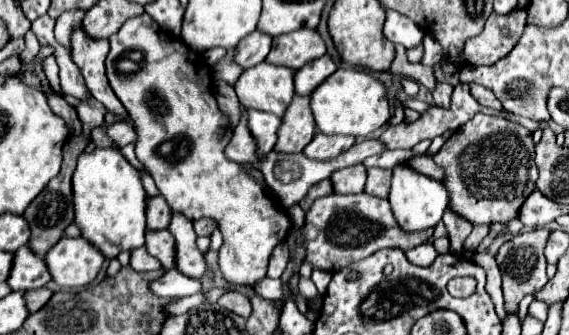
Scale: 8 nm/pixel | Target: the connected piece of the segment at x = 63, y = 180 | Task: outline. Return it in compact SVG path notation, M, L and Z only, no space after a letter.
M76 136L76 138L70 138L66 142L66 148L64 148L64 162L62 162L62 170L56 178L50 180L50 184L34 198L34 202L26 208L24 216L26 220L30 220L30 230L32 230L32 236L30 236L30 248L38 254L38 256L44 256L62 236L64 236L64 230L74 222L74 202L72 202L72 174L74 174L74 168L76 168L76 160L78 156L84 152L84 148L88 146L88 138L86 136Z

